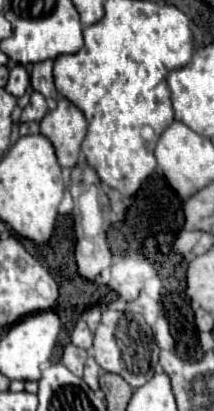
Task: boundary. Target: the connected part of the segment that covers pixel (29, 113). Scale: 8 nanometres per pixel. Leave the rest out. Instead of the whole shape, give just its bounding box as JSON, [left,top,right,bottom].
[20,91,48,123]

